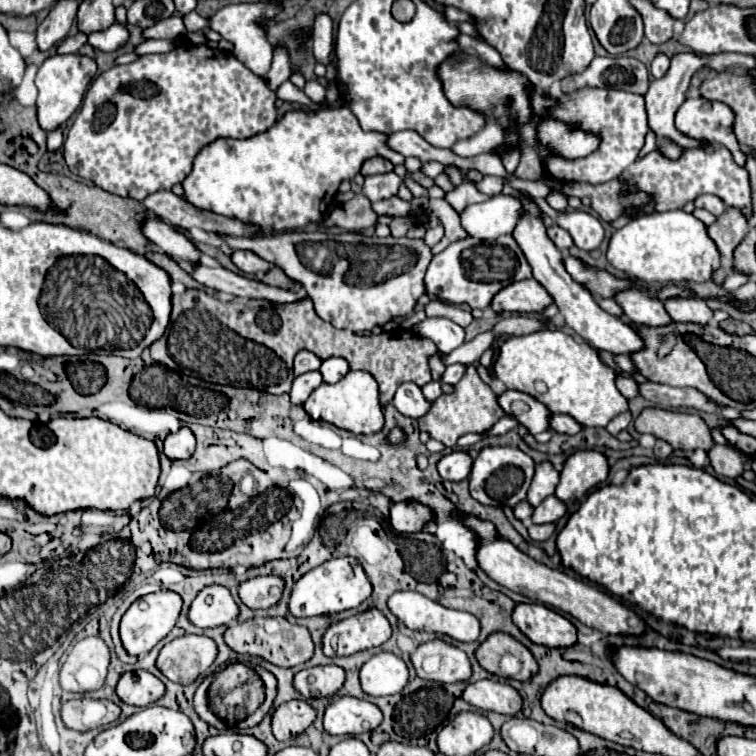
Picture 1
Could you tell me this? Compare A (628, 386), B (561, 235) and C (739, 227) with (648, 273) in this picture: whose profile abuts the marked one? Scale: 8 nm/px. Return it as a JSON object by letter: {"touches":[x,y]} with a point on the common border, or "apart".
{"A":"apart","B":"apart","C":{"touches":[715,242]}}

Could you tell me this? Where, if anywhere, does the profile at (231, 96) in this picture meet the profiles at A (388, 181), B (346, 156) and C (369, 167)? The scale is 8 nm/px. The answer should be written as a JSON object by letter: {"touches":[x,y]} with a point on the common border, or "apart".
{"A":"apart","B":{"touches":[230,137]},"C":"apart"}

